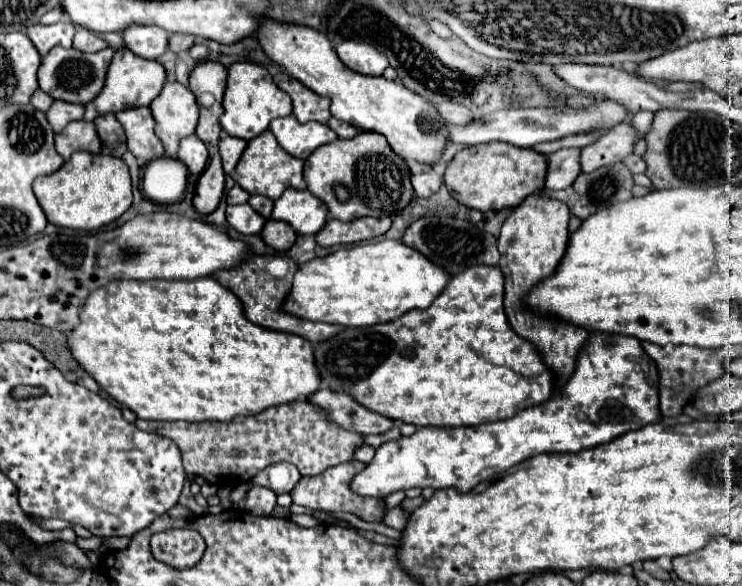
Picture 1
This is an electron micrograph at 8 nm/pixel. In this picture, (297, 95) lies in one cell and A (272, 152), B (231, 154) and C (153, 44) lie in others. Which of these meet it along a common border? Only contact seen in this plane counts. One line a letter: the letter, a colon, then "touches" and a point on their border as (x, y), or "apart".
A: apart
B: apart
C: apart

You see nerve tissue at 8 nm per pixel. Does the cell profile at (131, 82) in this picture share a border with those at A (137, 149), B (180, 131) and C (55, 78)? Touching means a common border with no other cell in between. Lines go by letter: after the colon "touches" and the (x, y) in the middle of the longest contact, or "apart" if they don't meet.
A: touches (131, 107)
B: touches (157, 94)
C: touches (104, 80)

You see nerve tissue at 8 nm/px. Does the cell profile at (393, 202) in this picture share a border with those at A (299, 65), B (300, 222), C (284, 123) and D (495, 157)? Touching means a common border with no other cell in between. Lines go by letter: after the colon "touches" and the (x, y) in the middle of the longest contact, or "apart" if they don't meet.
A: touches (388, 143)
B: touches (319, 199)
C: touches (318, 147)
D: apart

